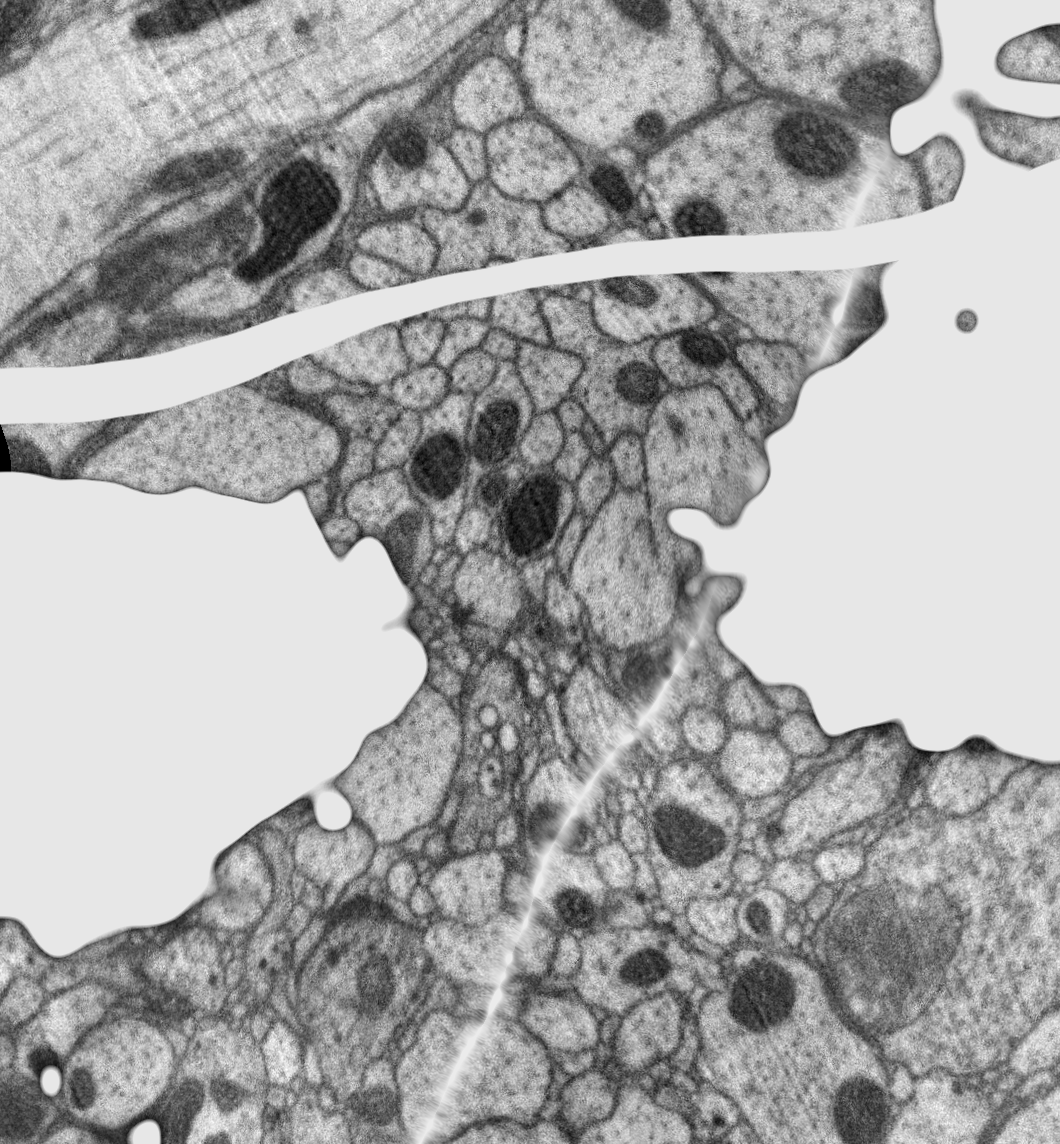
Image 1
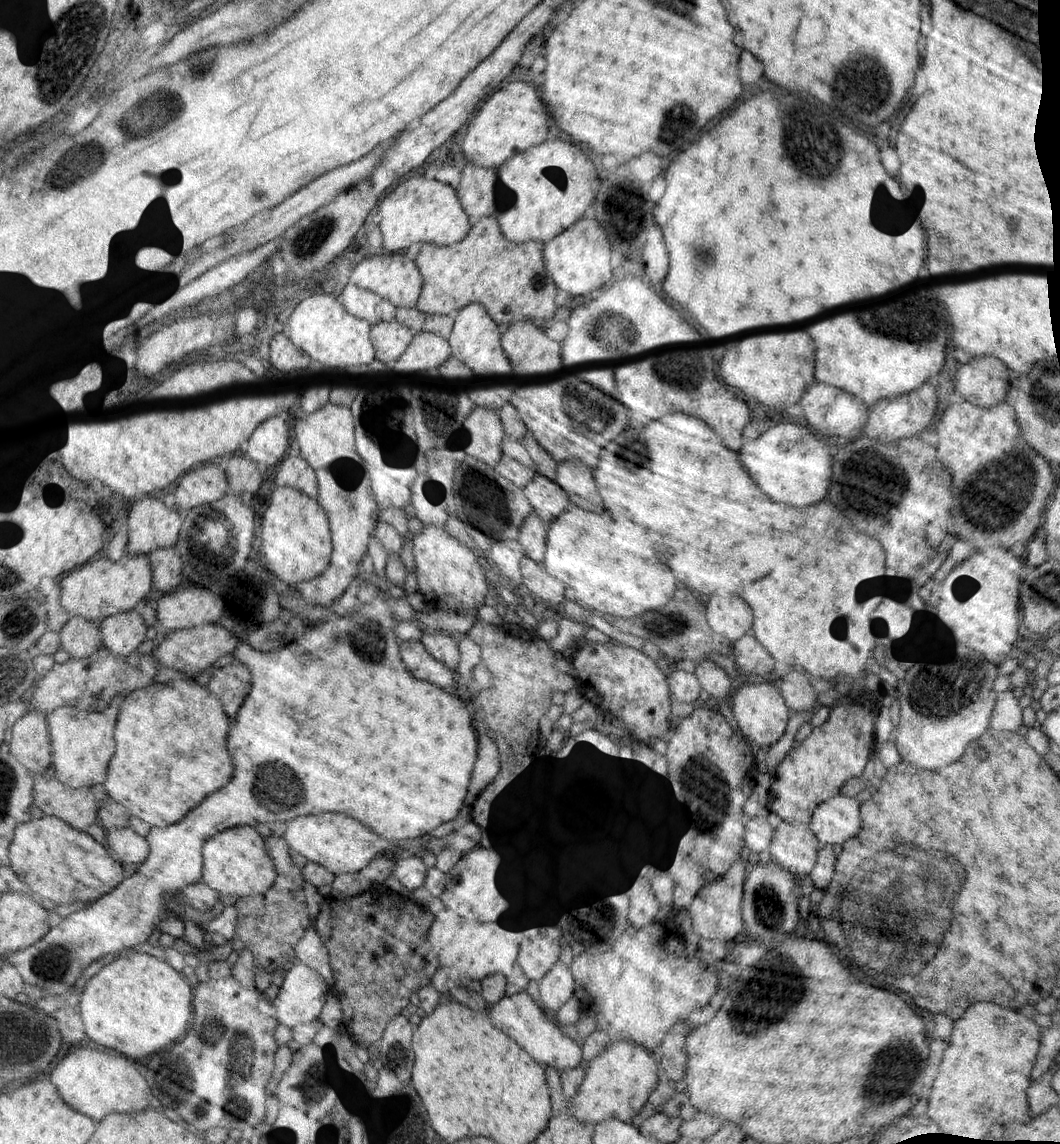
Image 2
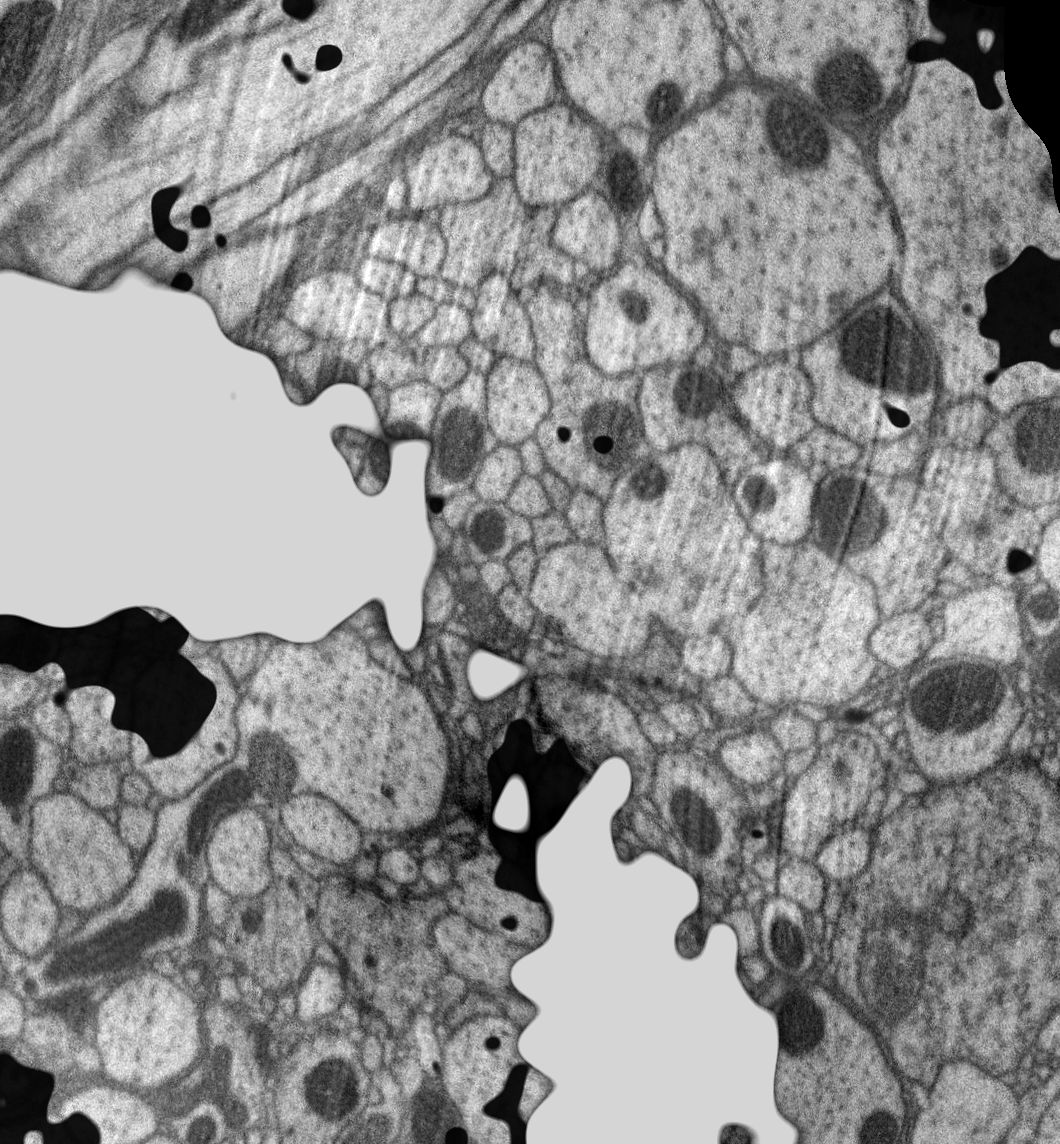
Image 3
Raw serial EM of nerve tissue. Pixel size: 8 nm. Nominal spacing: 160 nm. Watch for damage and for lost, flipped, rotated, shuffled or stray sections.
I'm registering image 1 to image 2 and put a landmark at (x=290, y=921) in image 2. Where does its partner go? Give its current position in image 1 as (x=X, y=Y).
(x=281, y=962)

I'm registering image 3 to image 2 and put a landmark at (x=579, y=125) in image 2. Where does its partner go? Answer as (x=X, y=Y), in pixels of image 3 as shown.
(x=579, y=89)

